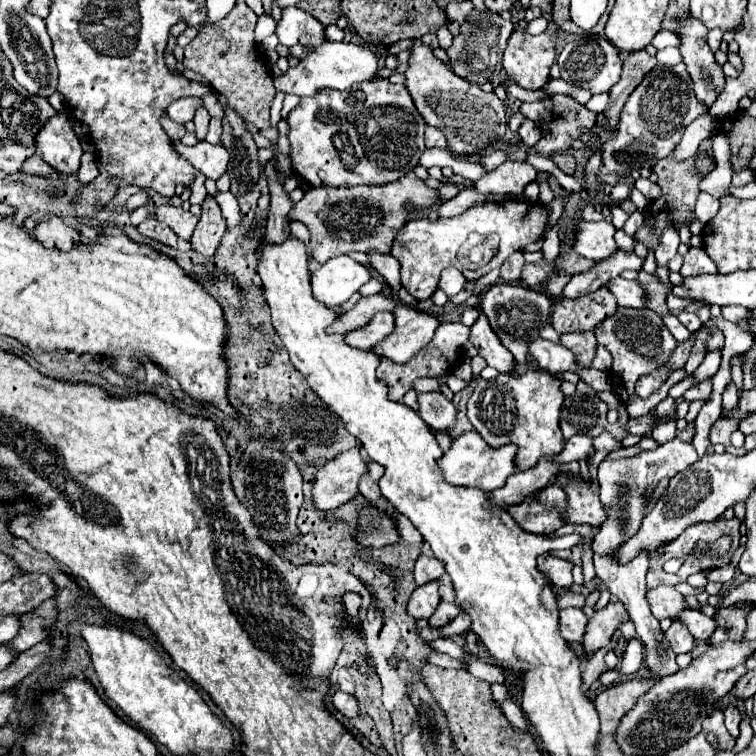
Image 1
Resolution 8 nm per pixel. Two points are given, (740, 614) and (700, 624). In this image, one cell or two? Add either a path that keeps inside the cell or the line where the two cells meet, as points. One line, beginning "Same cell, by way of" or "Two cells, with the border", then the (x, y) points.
Two cells, with the border (709, 643), (710, 637), (714, 634), (714, 631), (717, 627), (716, 620), (714, 618)

